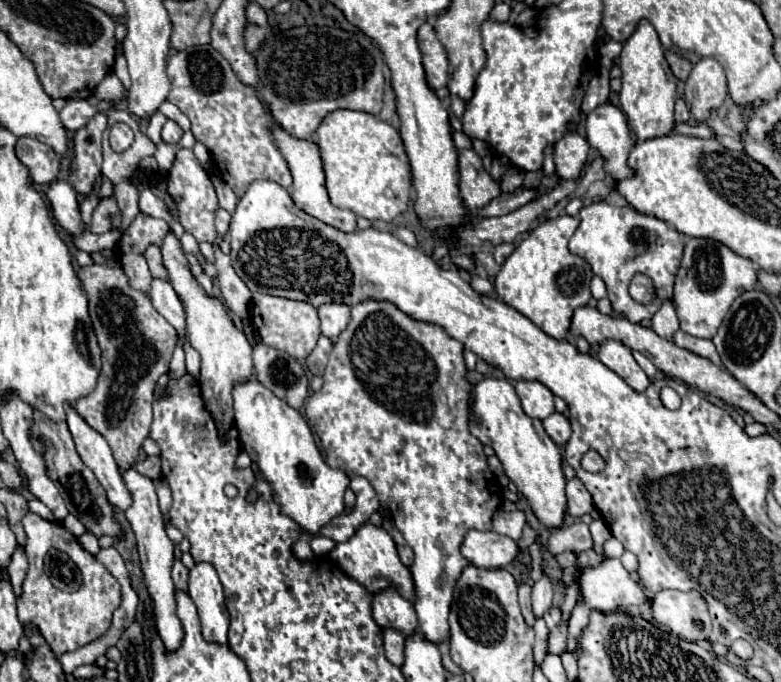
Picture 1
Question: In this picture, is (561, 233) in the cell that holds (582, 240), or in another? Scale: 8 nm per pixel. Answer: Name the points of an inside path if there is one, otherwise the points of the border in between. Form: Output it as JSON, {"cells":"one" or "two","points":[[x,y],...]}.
{"cells":"two","points":[[578,216],[580,221],[579,227],[577,227],[575,234],[571,237],[568,246],[575,255],[583,257],[589,263],[594,276]]}

